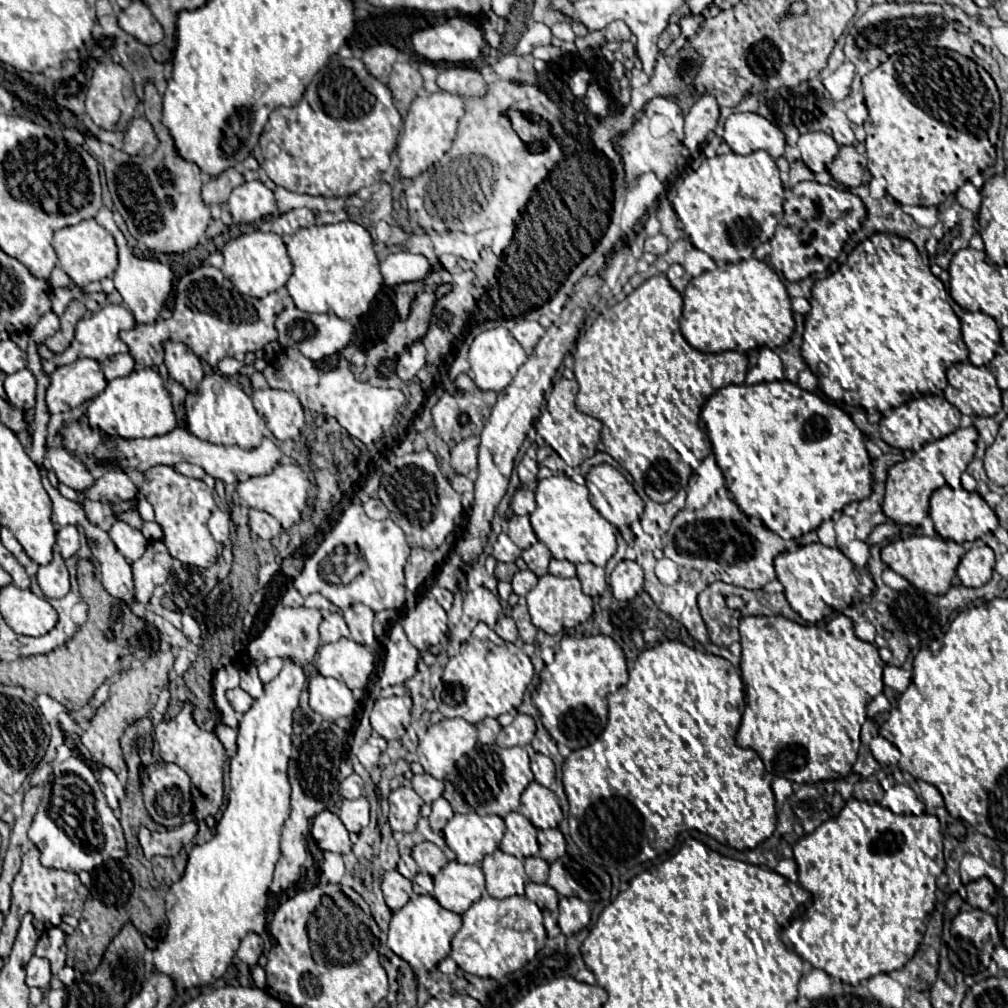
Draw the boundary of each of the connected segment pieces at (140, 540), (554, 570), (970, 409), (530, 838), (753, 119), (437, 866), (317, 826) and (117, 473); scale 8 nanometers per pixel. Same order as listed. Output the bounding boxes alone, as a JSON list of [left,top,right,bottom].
[[108,520,148,562],[548,560,576,578],[946,362,1002,416],[500,812,538,860],[722,112,784,160],[412,840,448,876],[312,810,352,854],[82,470,138,502]]

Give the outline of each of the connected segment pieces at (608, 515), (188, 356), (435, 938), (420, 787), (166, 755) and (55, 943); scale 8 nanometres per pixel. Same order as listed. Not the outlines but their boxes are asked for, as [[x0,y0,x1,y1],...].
[[586,464,644,526],[164,342,204,392],[388,896,462,970],[412,774,444,804],[156,702,228,820],[36,928,66,974]]

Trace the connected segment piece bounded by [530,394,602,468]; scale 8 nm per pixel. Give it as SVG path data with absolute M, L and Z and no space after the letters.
M548 394L540 409L541 415L532 421L530 430L532 428L536 430L537 436L535 443L537 443L538 446L549 446L550 448L553 448L553 450L556 450L556 452L560 454L560 458L562 458L562 460L564 460L568 466L576 468L576 466L580 466L580 464L582 464L586 458L590 458L590 456L596 452L596 448L598 448L598 442L600 442L600 430L602 430L602 424L600 424L600 420L596 420L596 418L588 416L588 414L582 414L582 412L578 412L576 408L570 408L570 410L562 410L562 412L556 412L558 416L552 416L552 414L548 412L548 401L546 404L546 400L549 398L549 396L550 394Z

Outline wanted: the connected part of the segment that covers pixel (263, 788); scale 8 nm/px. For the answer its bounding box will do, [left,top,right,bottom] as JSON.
[152,662,306,990]

